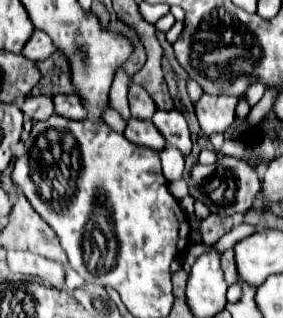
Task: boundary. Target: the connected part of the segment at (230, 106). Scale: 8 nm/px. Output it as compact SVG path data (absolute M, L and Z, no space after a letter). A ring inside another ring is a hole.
M204 93L200 101L194 103L196 117L206 135L224 133L234 121L234 107L240 101L240 95L208 95Z

